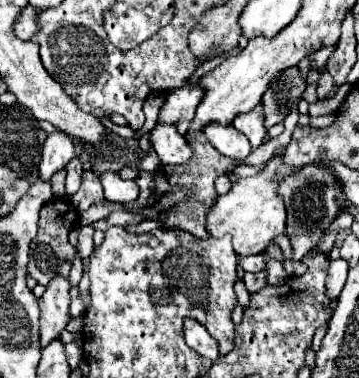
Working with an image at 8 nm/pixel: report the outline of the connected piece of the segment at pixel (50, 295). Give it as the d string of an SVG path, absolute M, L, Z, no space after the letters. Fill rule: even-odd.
M64 276L52 278L46 286L44 296L40 298L40 342L42 348L48 346L60 332L66 328L70 320L70 282Z

